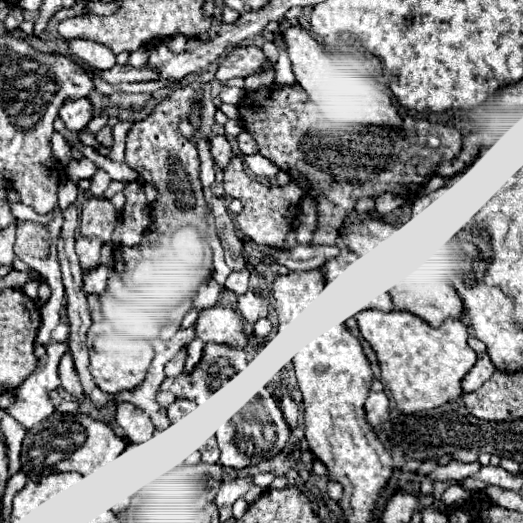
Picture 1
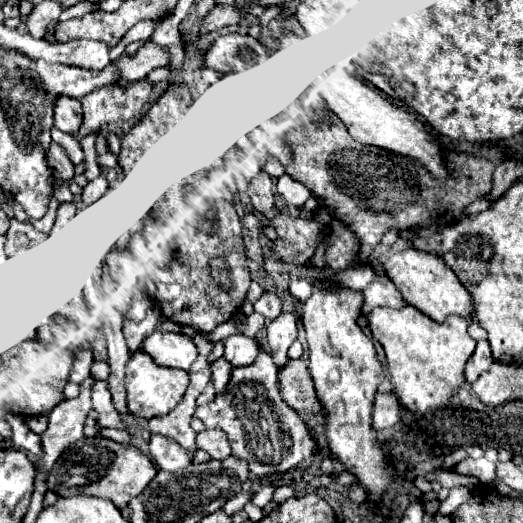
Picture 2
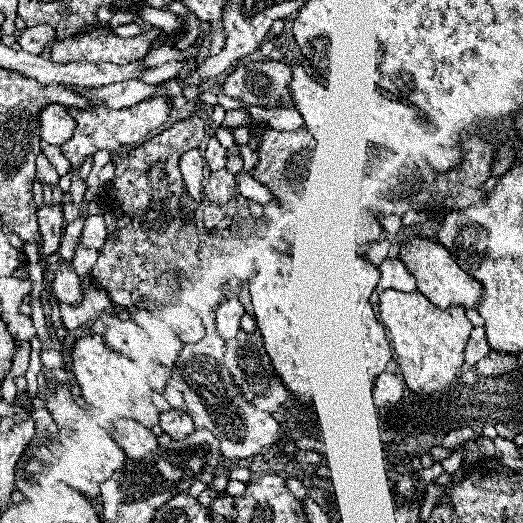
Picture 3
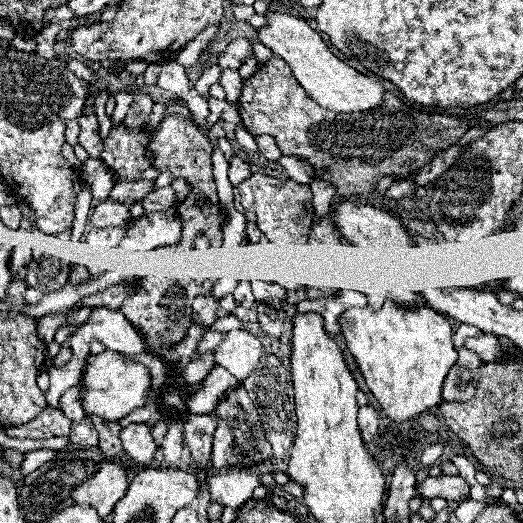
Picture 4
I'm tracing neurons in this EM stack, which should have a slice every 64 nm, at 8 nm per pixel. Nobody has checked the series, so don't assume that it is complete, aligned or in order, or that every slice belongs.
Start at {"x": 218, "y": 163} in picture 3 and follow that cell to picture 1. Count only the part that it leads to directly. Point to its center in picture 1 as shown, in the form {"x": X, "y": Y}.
{"x": 222, "y": 149}

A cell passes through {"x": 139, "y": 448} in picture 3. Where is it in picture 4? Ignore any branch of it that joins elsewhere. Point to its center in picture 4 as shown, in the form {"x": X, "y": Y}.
{"x": 138, "y": 439}

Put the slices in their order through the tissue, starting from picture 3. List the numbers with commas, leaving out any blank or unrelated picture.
3, 2, 1, 4

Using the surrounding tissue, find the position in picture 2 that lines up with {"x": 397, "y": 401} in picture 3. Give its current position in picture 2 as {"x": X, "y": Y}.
{"x": 391, "y": 422}

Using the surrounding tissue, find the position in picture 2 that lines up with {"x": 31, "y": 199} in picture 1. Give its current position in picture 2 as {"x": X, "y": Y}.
{"x": 27, "y": 206}

